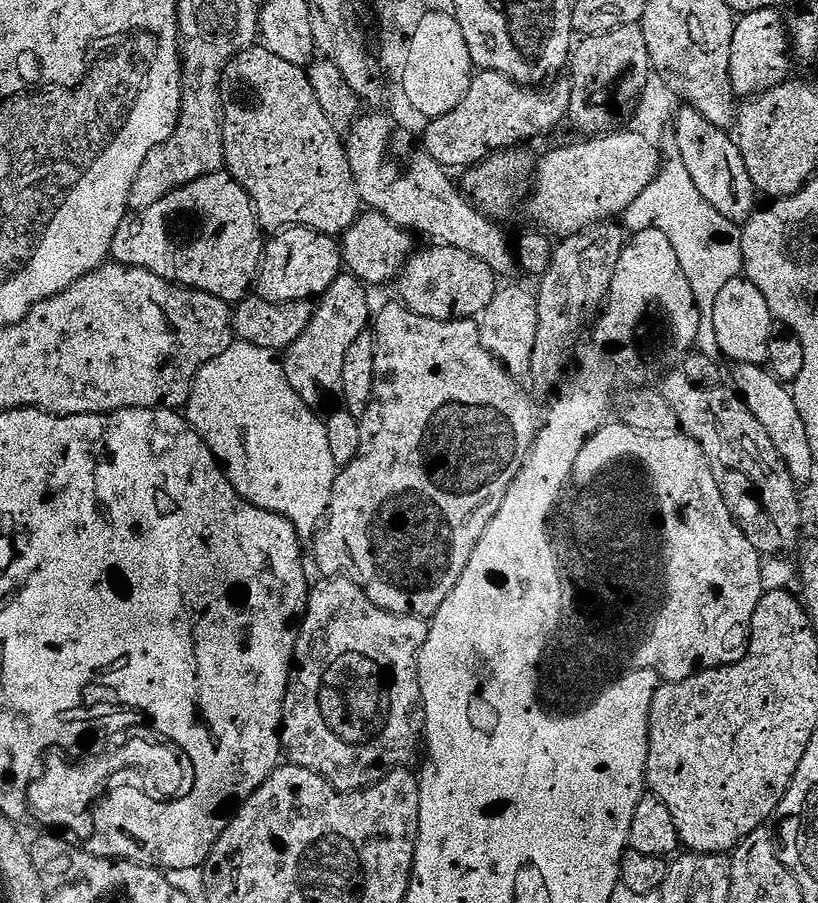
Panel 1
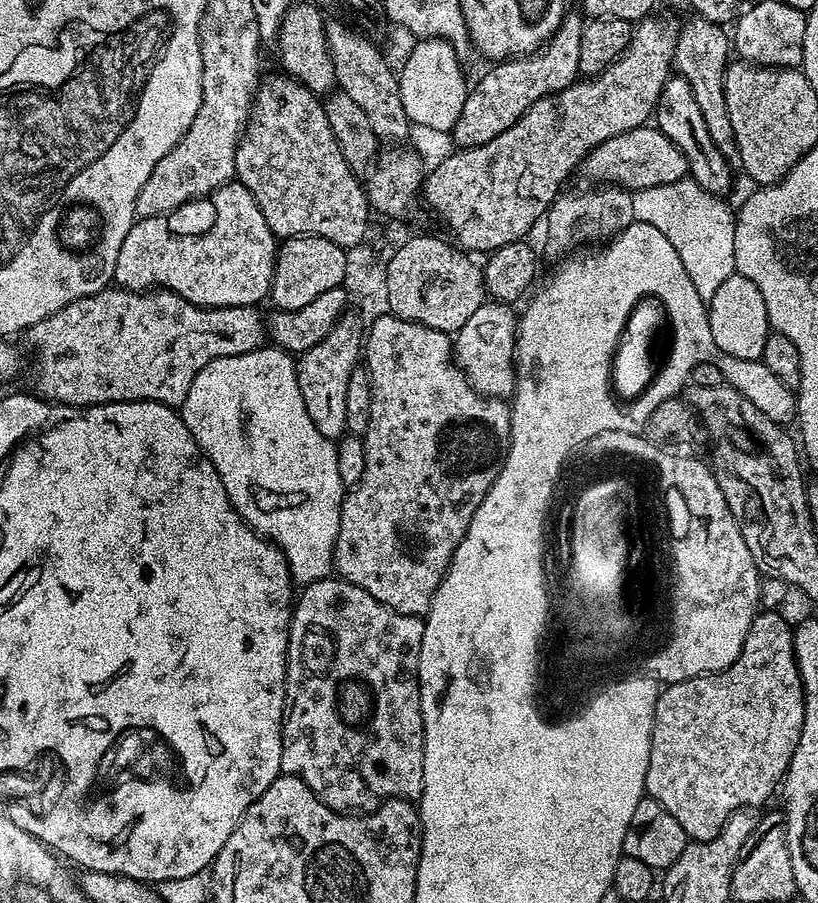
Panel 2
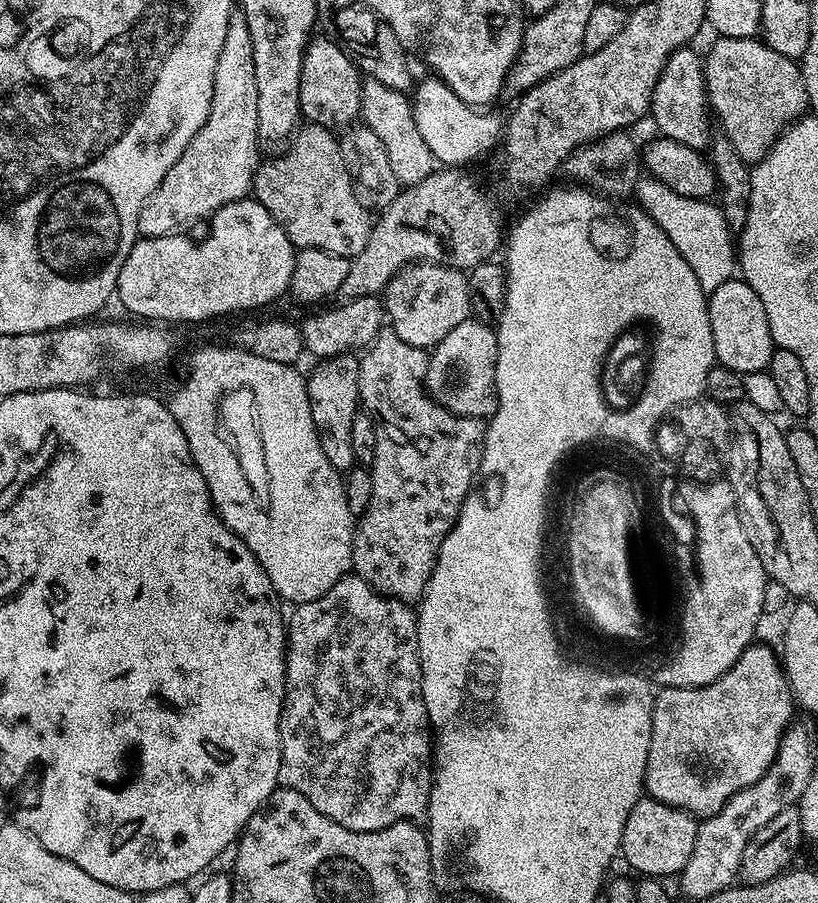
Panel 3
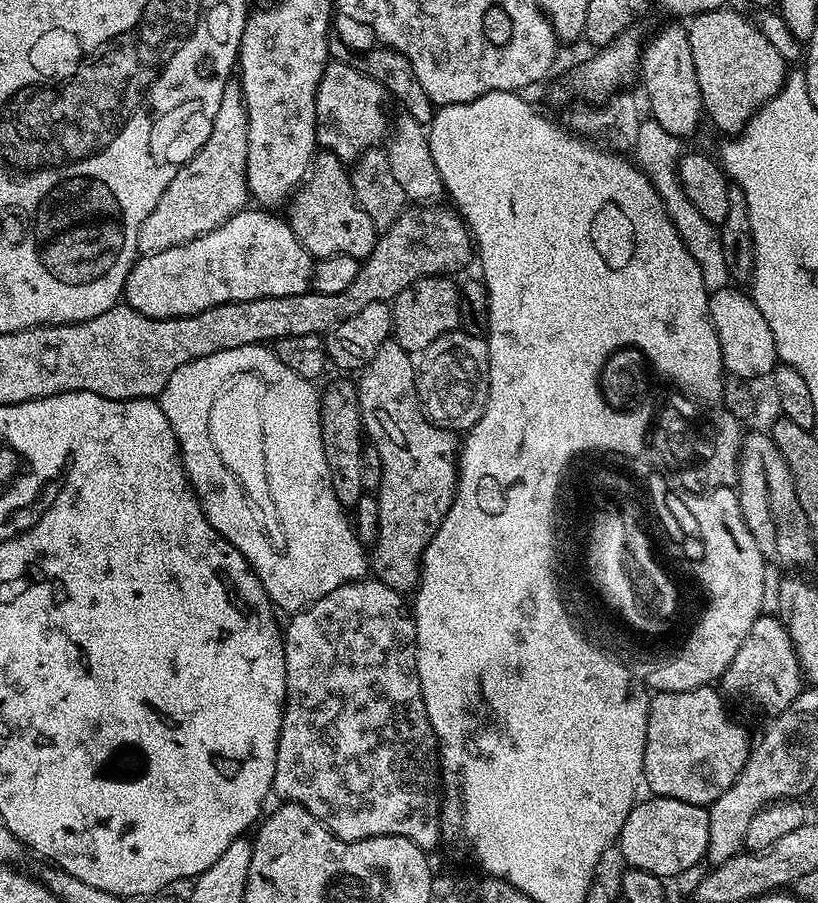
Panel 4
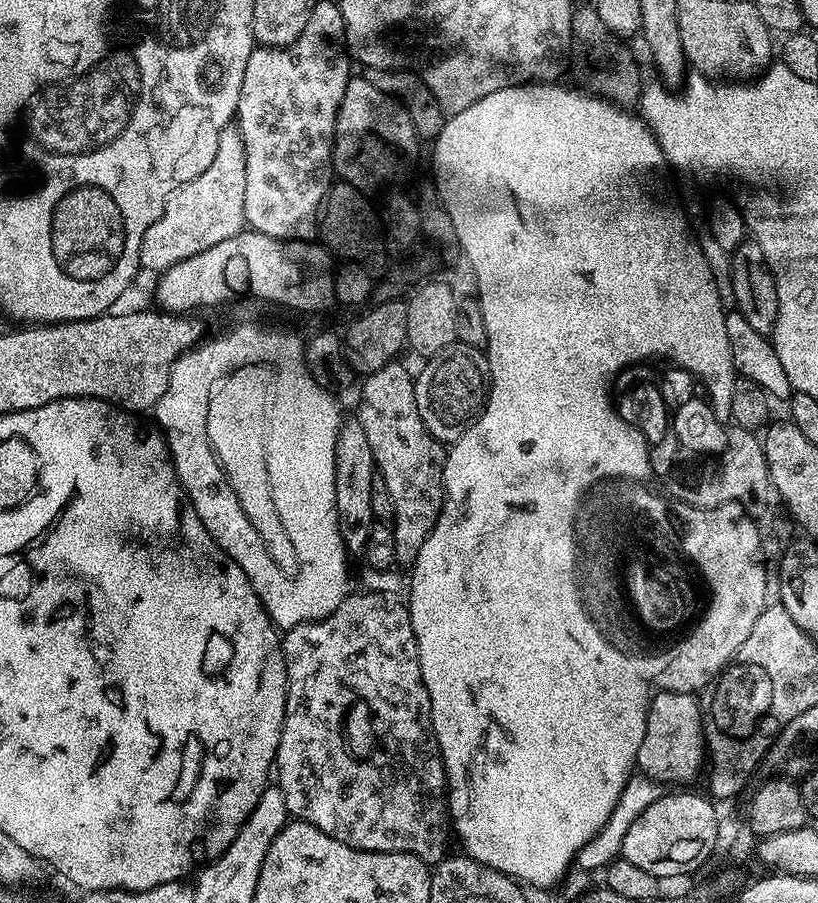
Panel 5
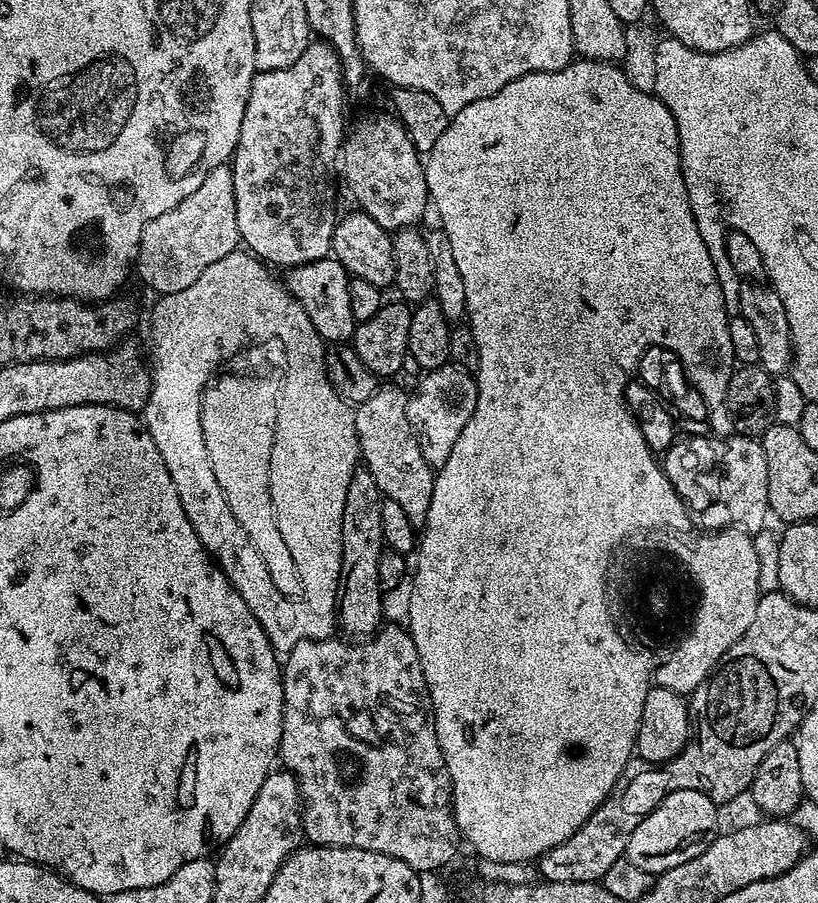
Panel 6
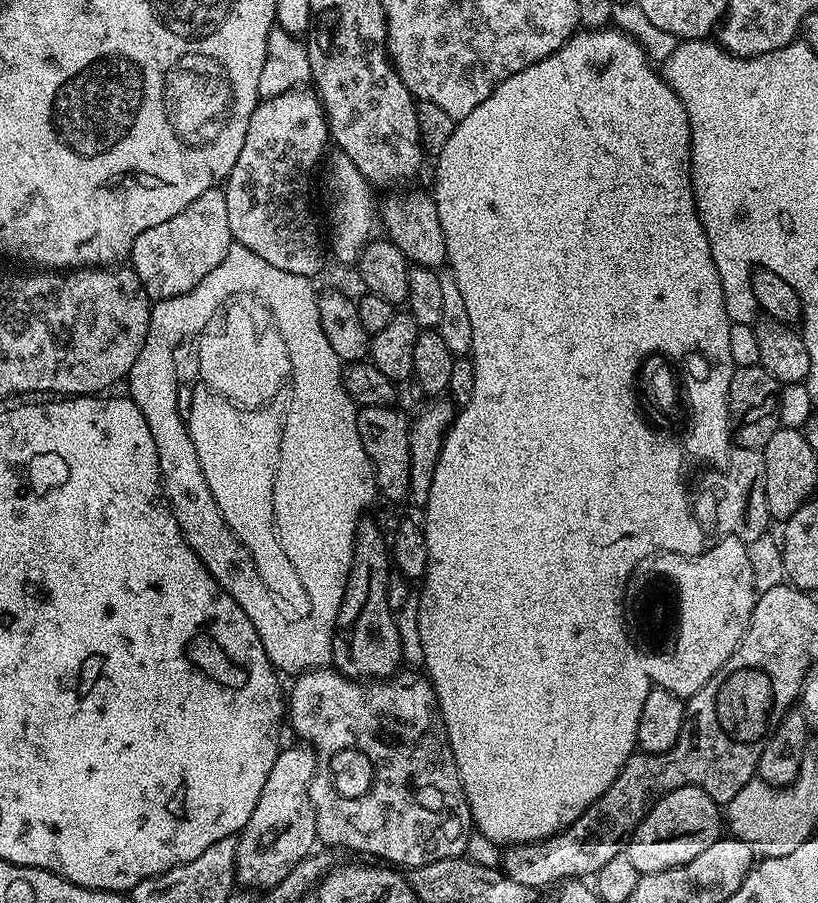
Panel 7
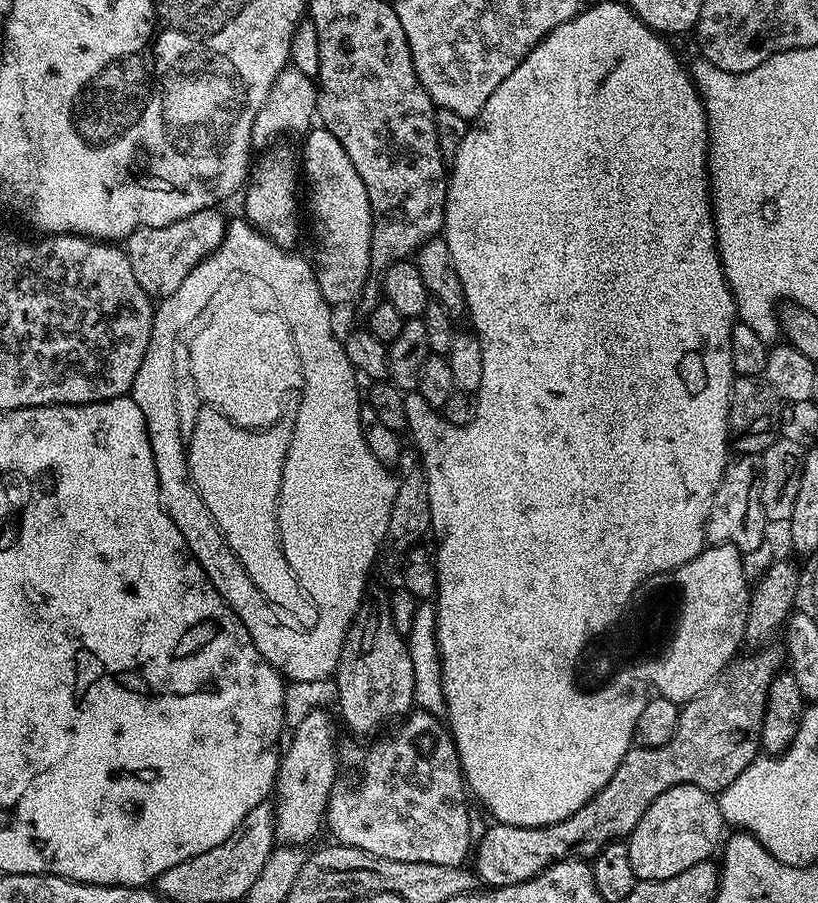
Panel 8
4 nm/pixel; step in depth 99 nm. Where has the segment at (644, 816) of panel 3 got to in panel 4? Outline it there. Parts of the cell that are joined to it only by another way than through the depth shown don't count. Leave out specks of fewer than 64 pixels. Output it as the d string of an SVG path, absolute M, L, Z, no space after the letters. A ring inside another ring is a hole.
M652 796L647 799L641 799L633 806L620 831L618 849L624 855L623 863L661 878L690 871L708 854L710 818L707 807L665 796Z

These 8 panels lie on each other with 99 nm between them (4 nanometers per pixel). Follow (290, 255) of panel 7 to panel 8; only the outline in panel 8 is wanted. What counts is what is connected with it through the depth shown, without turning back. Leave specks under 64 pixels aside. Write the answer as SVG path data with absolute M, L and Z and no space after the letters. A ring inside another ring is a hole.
M268 152L264 158L265 160L260 160L257 164L255 161L255 163L251 165L246 187L242 192L242 197L244 196L245 216L243 219L247 221L259 235L267 236L268 239L274 241L280 248L292 250L295 249L296 239L300 236L300 228L296 225L296 176L298 180L298 172L297 169L296 172L292 169L291 162L284 160L284 156L280 152Z

